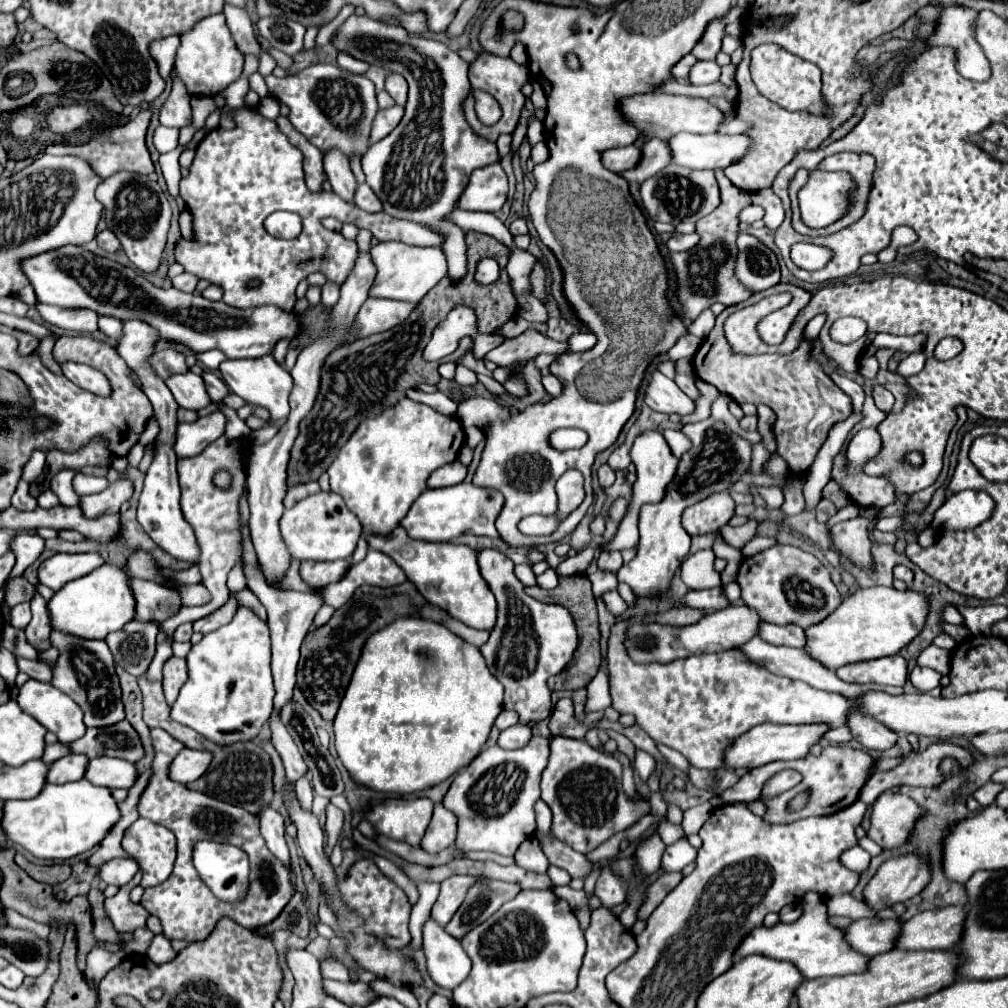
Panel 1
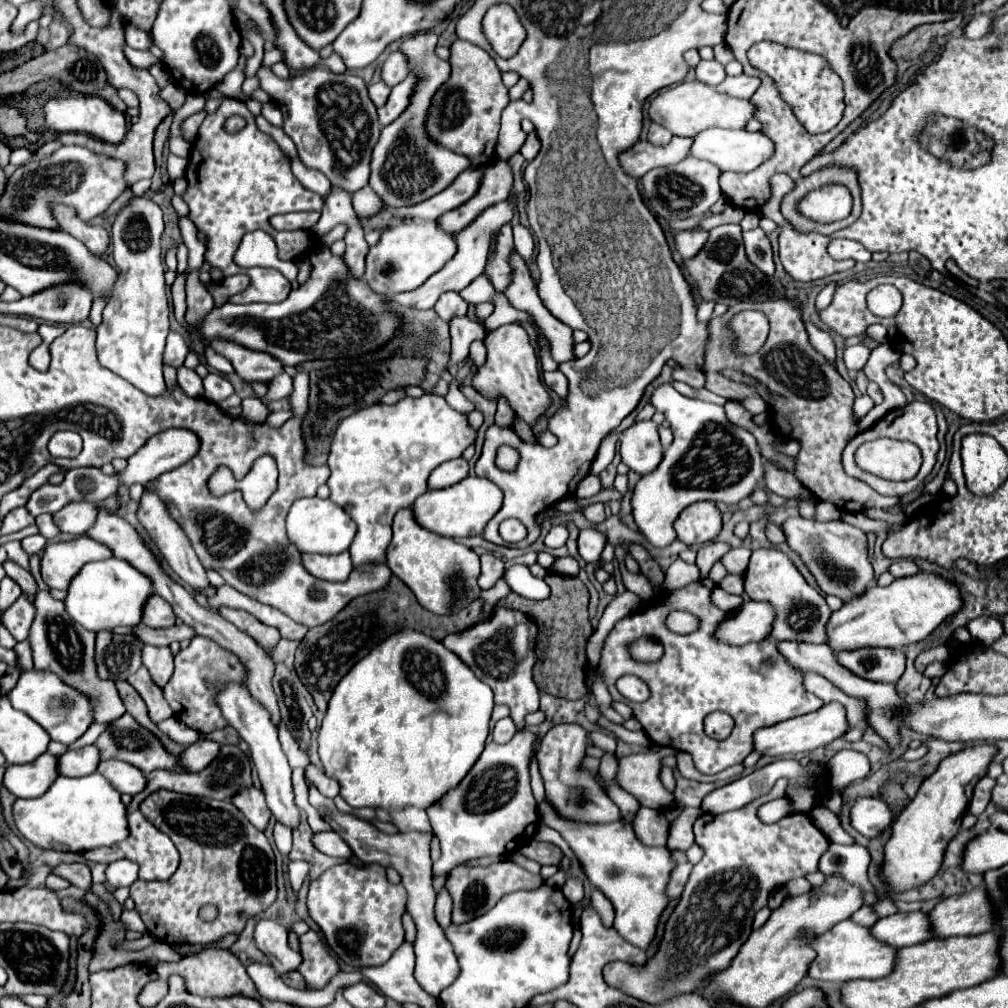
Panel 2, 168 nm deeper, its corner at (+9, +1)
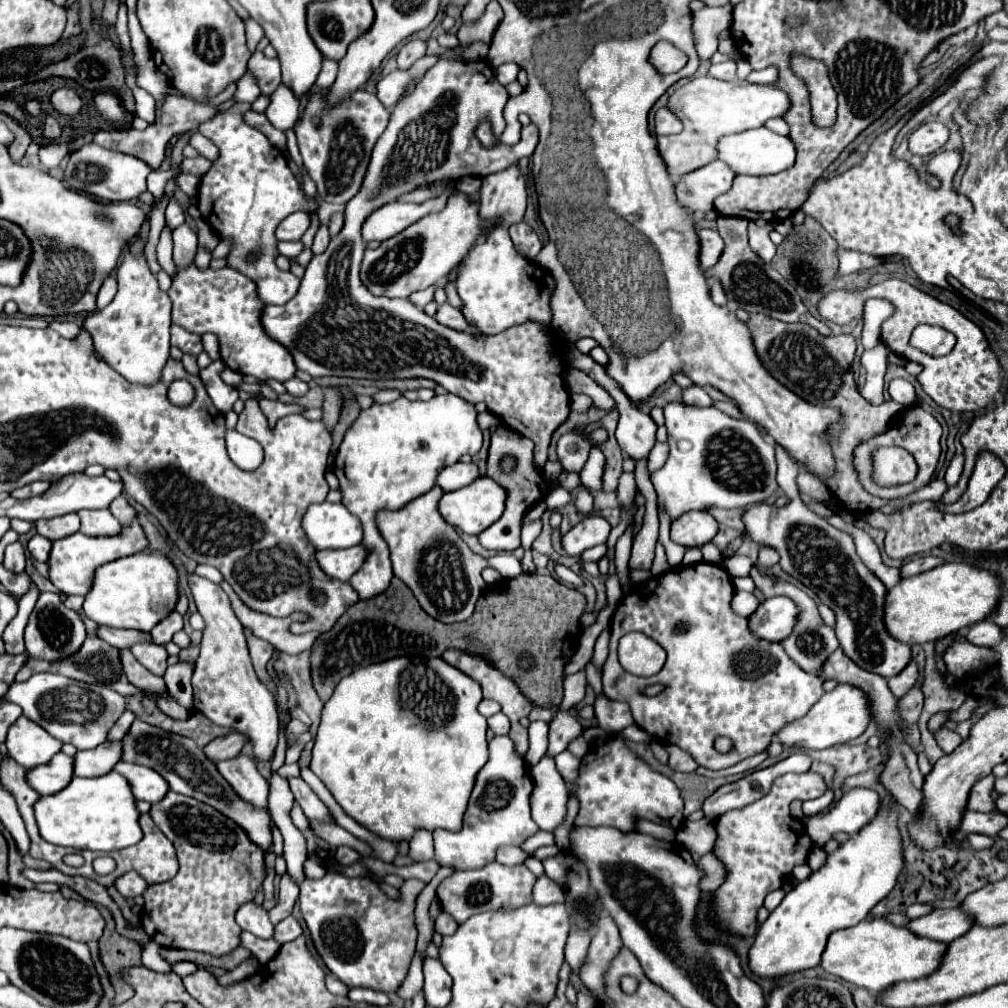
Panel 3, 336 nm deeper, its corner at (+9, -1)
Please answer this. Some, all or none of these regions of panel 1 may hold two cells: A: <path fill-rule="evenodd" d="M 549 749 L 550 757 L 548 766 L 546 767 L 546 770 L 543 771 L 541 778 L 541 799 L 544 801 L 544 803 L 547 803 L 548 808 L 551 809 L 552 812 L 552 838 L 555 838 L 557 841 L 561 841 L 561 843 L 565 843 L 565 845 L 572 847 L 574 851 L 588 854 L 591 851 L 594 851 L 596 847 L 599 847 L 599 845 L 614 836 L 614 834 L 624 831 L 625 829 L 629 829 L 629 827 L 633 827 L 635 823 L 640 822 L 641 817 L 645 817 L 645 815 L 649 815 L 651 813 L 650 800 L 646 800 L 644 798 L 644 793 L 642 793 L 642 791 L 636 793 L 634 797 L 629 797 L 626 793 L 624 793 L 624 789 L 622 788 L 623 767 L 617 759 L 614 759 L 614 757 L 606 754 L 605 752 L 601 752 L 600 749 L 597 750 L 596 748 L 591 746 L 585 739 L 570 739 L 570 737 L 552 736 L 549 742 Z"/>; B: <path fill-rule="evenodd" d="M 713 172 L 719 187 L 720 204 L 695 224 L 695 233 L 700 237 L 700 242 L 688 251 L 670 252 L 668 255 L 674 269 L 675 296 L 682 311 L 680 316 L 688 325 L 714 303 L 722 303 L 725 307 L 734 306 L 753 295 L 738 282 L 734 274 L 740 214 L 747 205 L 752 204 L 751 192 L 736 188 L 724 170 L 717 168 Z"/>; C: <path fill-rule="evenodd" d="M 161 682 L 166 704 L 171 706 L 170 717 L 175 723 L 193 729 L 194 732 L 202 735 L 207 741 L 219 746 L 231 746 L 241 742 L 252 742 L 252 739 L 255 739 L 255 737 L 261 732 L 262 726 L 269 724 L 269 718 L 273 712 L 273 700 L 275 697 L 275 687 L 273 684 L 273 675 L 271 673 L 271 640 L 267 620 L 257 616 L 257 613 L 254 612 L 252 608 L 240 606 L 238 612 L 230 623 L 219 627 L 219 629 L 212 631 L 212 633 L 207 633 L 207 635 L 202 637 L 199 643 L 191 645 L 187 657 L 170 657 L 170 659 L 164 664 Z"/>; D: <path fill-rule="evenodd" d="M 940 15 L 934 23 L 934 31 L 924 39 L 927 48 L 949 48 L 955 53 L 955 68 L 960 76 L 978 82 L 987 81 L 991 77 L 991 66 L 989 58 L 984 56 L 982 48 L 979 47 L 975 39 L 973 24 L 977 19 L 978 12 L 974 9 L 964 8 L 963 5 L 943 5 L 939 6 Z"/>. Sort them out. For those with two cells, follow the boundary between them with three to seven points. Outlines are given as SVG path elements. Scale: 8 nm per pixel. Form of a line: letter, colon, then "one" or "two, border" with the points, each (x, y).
A: one
B: one
C: two, border (185, 658), (187, 678), (179, 688), (175, 700), (170, 705)
D: one

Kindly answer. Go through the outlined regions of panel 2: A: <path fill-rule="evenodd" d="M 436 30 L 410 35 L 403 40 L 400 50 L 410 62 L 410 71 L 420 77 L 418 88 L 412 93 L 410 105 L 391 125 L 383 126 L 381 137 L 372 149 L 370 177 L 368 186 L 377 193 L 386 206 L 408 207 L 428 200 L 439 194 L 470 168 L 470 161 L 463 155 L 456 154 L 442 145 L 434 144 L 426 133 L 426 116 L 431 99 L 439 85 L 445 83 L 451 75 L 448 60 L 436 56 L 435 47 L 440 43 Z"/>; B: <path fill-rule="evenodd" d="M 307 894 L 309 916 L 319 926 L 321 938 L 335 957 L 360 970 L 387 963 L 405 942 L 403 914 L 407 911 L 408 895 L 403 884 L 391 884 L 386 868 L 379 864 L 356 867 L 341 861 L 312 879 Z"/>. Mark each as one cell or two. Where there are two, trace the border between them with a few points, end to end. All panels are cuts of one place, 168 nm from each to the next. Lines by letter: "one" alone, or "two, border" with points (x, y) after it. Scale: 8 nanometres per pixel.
A: one
B: one

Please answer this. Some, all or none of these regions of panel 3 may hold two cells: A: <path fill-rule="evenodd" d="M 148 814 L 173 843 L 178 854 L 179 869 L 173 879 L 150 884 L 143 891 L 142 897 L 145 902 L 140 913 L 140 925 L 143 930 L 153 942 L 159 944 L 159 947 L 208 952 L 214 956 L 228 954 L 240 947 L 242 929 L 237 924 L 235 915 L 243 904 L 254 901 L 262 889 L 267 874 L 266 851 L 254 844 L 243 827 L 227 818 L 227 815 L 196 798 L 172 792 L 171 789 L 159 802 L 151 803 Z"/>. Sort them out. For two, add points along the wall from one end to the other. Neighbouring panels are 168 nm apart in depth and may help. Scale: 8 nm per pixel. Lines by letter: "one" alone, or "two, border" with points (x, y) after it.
A: one

